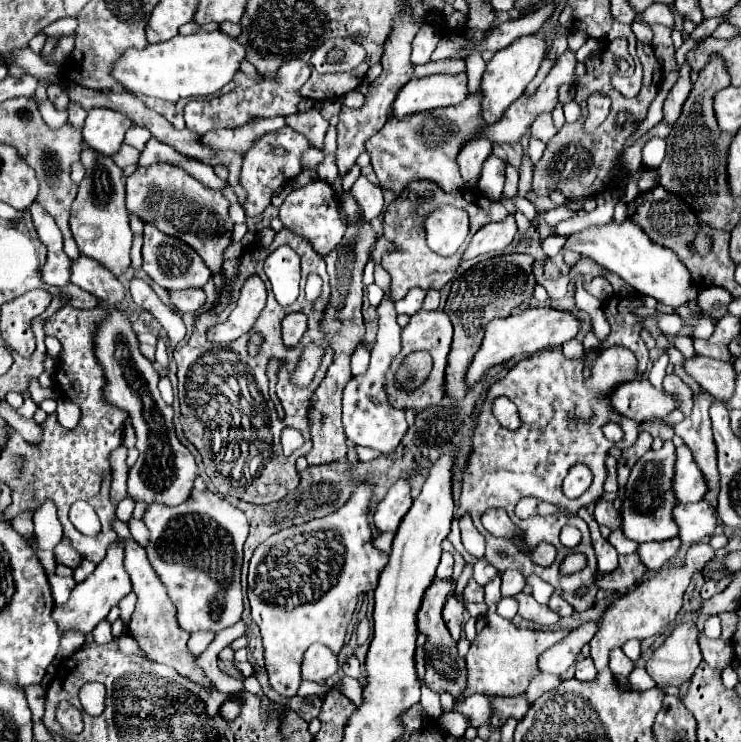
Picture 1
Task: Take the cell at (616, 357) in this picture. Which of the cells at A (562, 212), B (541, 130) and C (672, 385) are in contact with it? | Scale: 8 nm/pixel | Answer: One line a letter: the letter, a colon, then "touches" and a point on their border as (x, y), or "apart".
A: apart
B: apart
C: apart

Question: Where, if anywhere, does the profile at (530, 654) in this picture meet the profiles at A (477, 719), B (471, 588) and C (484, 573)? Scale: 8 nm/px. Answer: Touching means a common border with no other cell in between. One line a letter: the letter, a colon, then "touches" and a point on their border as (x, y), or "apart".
A: touches (476, 693)
B: touches (484, 594)
C: touches (491, 580)

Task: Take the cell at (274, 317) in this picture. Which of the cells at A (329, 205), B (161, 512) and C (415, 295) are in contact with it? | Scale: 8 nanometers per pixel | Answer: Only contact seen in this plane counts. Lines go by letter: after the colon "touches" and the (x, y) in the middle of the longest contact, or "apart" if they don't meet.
A: touches (304, 239)
B: touches (222, 494)
C: apart

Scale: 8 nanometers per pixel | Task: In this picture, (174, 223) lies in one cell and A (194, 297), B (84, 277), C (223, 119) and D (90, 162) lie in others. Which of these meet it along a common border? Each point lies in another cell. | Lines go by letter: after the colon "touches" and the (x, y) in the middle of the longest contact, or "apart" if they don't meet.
A: apart
B: apart
C: apart
D: touches (124, 198)

